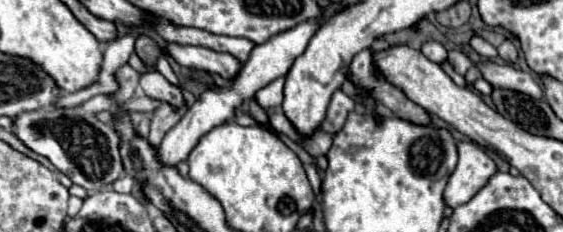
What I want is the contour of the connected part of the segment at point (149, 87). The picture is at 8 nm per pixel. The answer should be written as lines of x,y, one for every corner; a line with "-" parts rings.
149,69
145,73
141,73
141,79
139,79
143,91
153,97
153,99
159,99
159,101
167,101
175,107
181,107
183,105
183,93
177,85
171,85
159,71
155,69

